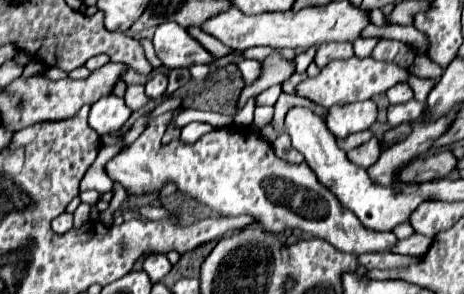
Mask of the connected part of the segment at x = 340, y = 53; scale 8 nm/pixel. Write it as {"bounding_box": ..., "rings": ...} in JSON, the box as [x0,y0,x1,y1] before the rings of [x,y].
{"bounding_box":[316,42,354,68],"rings":[[[342,42],[342,44],[324,44],[324,46],[318,46],[318,52],[316,52],[316,66],[318,68],[324,68],[328,62],[332,60],[338,60],[338,58],[352,58],[354,56],[354,50],[352,50],[352,44],[350,42]]]}

